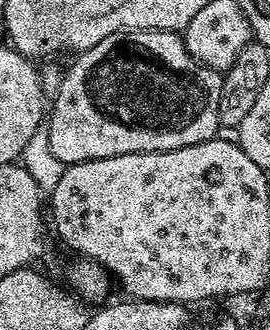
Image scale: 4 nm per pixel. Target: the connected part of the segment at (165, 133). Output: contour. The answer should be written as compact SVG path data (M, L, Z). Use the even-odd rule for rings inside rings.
M119 31L115 35L105 37L105 41L97 41L93 49L78 52L74 56L68 71L62 72L59 80L59 89L54 92L52 101L49 103L49 118L45 123L45 130L49 137L49 149L57 156L57 161L64 165L73 163L84 163L90 159L108 159L125 153L141 153L142 151L172 151L181 149L185 145L197 145L220 134L219 126L219 102L221 101L221 85L223 84L222 74L214 71L209 65L197 61L185 49L185 41L182 34L177 31Z

